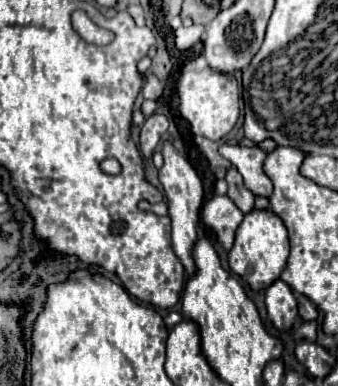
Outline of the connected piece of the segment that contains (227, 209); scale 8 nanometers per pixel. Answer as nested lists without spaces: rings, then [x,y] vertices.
[[[228,195],[212,197],[202,209],[202,219],[208,227],[214,229],[220,245],[230,251],[234,243],[234,233],[244,219],[244,213],[238,209],[238,205]]]

